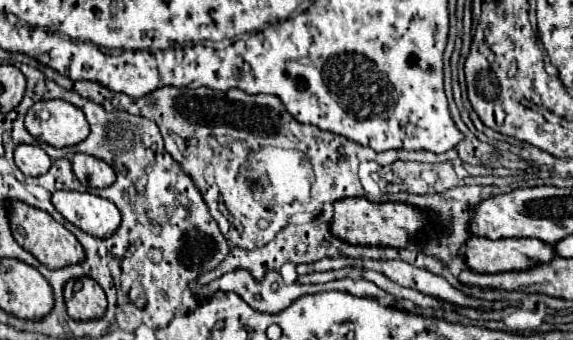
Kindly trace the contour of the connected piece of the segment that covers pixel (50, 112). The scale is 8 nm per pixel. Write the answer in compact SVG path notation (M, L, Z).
M40 100L26 114L28 132L50 146L64 148L90 134L84 112L66 100Z

